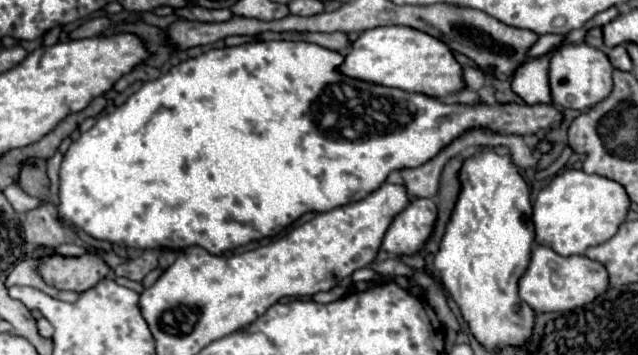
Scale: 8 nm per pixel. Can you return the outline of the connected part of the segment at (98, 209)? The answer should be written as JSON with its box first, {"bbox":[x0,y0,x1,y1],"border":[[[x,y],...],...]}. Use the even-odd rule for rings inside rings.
{"bbox":[59,40,561,254],"border":[[[271,40],[271,42],[249,42],[233,48],[213,48],[197,58],[189,58],[179,66],[171,68],[157,80],[145,82],[141,90],[137,90],[123,106],[113,110],[111,114],[101,116],[89,132],[83,132],[77,142],[73,142],[63,156],[61,172],[59,172],[59,214],[67,226],[77,226],[85,230],[89,236],[99,240],[109,240],[113,244],[131,246],[131,248],[169,248],[181,250],[187,246],[207,248],[211,254],[221,254],[225,250],[233,250],[253,240],[277,236],[295,220],[299,220],[307,212],[329,212],[331,208],[347,206],[363,200],[371,192],[375,192],[391,172],[417,168],[427,160],[435,158],[445,146],[449,146],[455,138],[473,128],[489,128],[497,134],[537,134],[539,130],[547,130],[561,124],[561,114],[555,106],[535,104],[535,106],[519,106],[519,104],[445,104],[437,98],[419,92],[407,92],[401,88],[389,88],[381,84],[371,84],[365,80],[349,78],[339,72],[345,56],[335,50],[327,50],[323,46],[311,42],[291,42],[291,40]]]}

